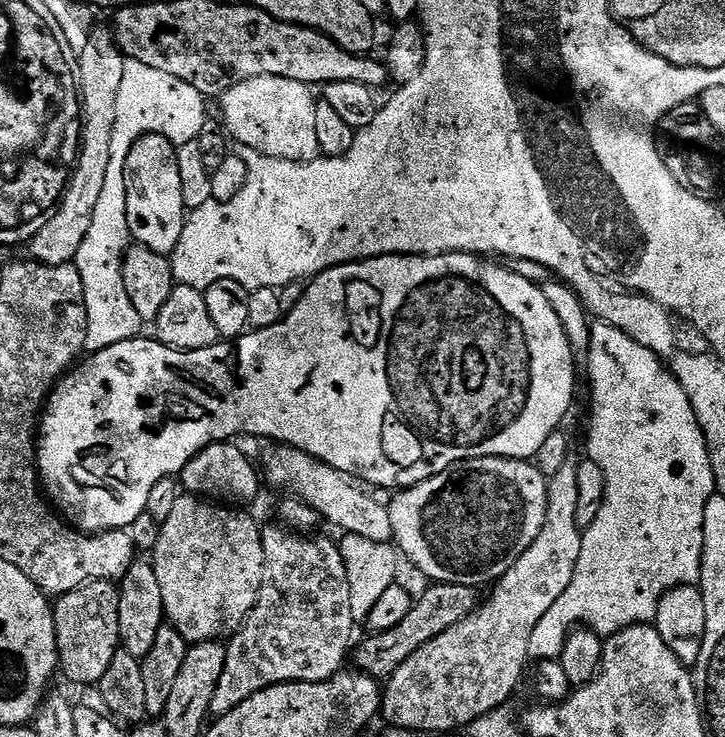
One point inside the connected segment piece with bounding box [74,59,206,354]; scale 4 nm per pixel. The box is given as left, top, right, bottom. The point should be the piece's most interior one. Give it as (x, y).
(150, 101)

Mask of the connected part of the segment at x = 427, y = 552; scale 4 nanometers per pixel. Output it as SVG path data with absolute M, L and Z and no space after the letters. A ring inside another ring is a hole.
M483 456L473 460L460 460L459 463L452 464L436 476L431 476L426 482L415 484L413 488L397 491L393 495L396 497L387 505L390 523L393 527L392 540L395 547L402 553L403 559L405 556L422 575L429 576L429 581L438 584L470 586L474 589L479 589L480 584L485 584L485 586L495 584L502 578L502 574L506 574L506 570L510 570L510 566L514 566L514 562L518 562L518 558L522 558L522 554L526 554L526 550L534 542L534 538L538 538L544 525L546 506L548 505L548 480L534 465L535 463L526 460L507 460L501 456Z

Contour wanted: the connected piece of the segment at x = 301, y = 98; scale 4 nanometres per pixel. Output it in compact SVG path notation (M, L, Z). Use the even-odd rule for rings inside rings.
M254 77L237 85L219 97L224 111L224 124L236 144L250 146L258 154L282 158L290 162L315 160L321 155L315 126L317 97L307 84L282 77Z

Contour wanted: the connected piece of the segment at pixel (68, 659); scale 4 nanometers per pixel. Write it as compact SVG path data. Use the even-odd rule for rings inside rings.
M92 580L55 601L52 617L56 627L59 671L76 684L99 685L110 662L121 651L119 636L119 587L111 580Z

